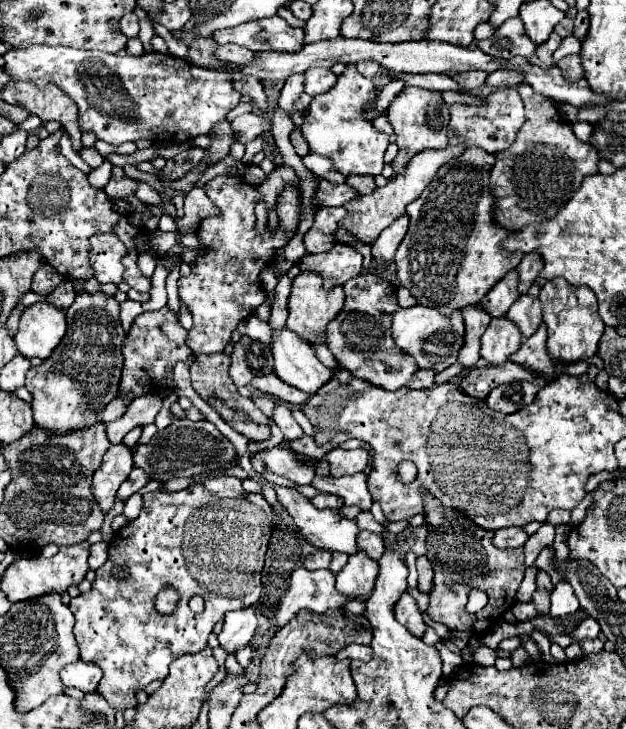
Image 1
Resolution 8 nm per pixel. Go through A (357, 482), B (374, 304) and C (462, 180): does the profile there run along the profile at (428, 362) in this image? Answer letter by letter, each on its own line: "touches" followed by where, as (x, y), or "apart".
A: apart
B: touches (393, 342)
C: touches (438, 310)

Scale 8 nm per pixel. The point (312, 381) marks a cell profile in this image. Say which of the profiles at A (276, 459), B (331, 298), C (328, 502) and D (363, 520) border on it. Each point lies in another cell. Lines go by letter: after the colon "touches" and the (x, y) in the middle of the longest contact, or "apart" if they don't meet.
A: apart
B: touches (297, 336)
C: apart
D: apart

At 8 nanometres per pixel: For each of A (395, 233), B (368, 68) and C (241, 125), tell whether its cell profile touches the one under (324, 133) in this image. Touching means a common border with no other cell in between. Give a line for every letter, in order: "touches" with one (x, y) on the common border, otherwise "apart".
A: apart
B: touches (360, 73)
C: apart

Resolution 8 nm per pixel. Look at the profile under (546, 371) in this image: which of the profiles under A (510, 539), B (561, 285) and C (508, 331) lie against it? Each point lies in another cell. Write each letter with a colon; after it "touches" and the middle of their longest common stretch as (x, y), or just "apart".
A: apart
B: touches (545, 344)
C: touches (517, 350)

